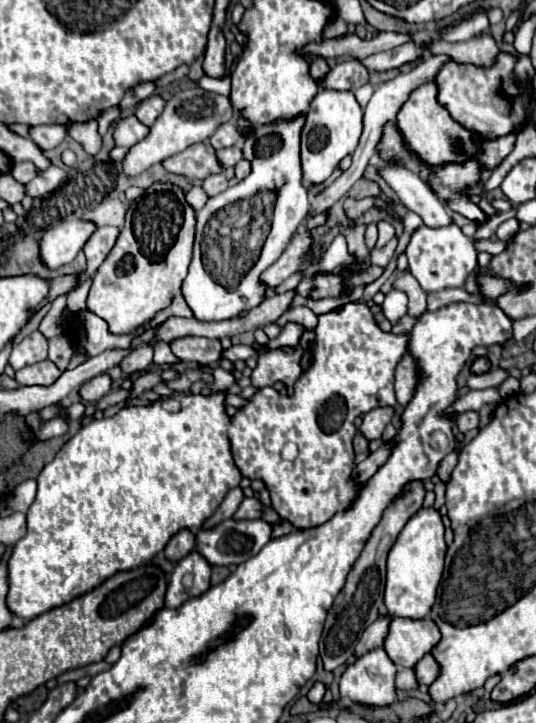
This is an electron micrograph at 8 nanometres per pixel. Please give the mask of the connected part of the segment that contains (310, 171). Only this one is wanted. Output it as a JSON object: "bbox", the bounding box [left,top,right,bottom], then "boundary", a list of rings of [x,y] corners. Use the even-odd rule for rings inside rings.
{"bbox":[302,88,362,184],"boundary":[[[322,88],[312,100],[310,110],[306,112],[306,126],[302,130],[302,184],[326,180],[338,162],[352,154],[358,146],[362,134],[362,110],[352,92],[338,92]]]}

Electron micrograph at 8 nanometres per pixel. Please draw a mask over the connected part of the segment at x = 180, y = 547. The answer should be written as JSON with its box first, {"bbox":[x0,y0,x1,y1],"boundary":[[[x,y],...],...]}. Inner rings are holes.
{"bbox":[166,530,194,560],"boundary":[[[180,530],[170,542],[168,542],[168,546],[166,546],[166,558],[170,558],[170,560],[180,560],[180,558],[184,558],[188,552],[192,552],[194,550],[194,534],[192,534],[192,530]]]}

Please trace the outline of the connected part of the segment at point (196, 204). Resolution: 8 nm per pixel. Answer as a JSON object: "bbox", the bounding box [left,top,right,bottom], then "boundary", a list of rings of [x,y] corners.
{"bbox":[186,186,208,212],"boundary":[[[192,186],[190,190],[186,190],[186,202],[190,202],[194,212],[198,212],[206,204],[206,200],[208,200],[208,196],[200,186]]]}

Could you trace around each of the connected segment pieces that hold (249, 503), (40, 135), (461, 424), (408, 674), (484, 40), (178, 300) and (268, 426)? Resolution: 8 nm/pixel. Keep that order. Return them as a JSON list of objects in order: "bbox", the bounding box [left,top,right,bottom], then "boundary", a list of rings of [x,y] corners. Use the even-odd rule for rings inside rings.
[{"bbox":[232,498,262,518],"boundary":[[[244,498],[232,518],[260,518],[260,514],[262,514],[260,502],[256,498]]]},{"bbox":[30,124,66,152],"boundary":[[[58,124],[30,128],[30,138],[42,148],[42,152],[56,148],[64,140],[64,136],[66,136],[66,128]]]},{"bbox":[456,412,478,432],"boundary":[[[464,412],[456,418],[456,426],[460,432],[468,432],[478,426],[478,414],[476,412]]]},{"bbox":[396,668,416,690],"boundary":[[[400,668],[398,674],[396,674],[396,688],[398,690],[410,690],[410,688],[416,688],[416,676],[414,676],[414,670],[406,670],[406,668]]]},{"bbox":[430,36,498,66],"boundary":[[[476,36],[468,42],[432,42],[430,46],[432,54],[446,52],[450,58],[456,62],[466,62],[466,64],[476,64],[476,66],[490,66],[498,54],[498,46],[492,36]]]},{"bbox":[150,294,193,328],"boundary":[[[177,294],[168,308],[158,312],[156,316],[152,318],[150,326],[154,328],[154,326],[162,324],[170,316],[193,318],[193,313],[181,294]]]},{"bbox":[230,302,410,530],"boundary":[[[350,302],[340,310],[318,316],[312,364],[294,384],[292,396],[282,396],[270,386],[258,388],[248,404],[230,418],[230,452],[240,474],[246,478],[262,480],[270,492],[272,508],[282,520],[288,520],[298,530],[322,526],[322,522],[328,522],[336,512],[348,510],[352,506],[362,488],[362,484],[358,484],[352,476],[356,466],[352,448],[352,438],[356,434],[354,418],[378,406],[394,406],[396,402],[394,370],[402,356],[408,354],[410,334],[382,332],[374,322],[374,312],[380,312],[380,306],[370,308],[364,302]],[[286,442],[294,442],[298,446],[298,456],[294,460],[282,460],[280,456],[280,450]]]}]

